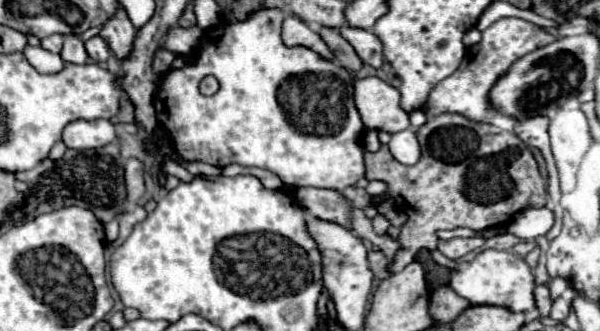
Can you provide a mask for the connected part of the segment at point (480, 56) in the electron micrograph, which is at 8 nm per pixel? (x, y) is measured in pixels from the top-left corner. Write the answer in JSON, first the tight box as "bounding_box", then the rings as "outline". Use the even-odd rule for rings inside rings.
{"bounding_box":[422,17,554,121],"outline":[[[506,17],[506,19],[498,19],[496,23],[492,23],[486,31],[482,31],[482,41],[476,43],[474,47],[468,49],[462,67],[458,67],[458,71],[446,79],[442,79],[428,95],[426,107],[422,107],[422,111],[428,117],[440,115],[440,113],[460,113],[468,119],[474,121],[484,121],[488,117],[494,115],[492,105],[488,103],[488,87],[494,85],[494,81],[504,75],[508,71],[508,67],[520,59],[522,55],[540,49],[548,43],[552,43],[554,37],[542,29],[538,29],[536,25],[524,21],[524,19],[516,19],[516,17]]]}

